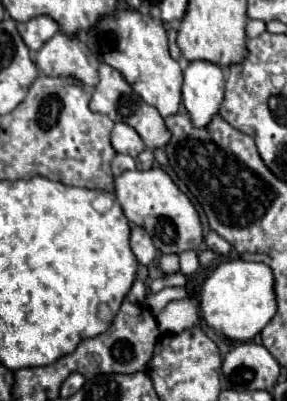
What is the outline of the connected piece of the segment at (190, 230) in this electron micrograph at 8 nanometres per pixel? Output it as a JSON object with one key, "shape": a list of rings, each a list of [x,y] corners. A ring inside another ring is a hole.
{"shape":[[[151,168],[145,172],[133,170],[115,176],[115,196],[129,222],[141,226],[163,254],[195,250],[203,242],[203,230],[195,206],[161,168]]]}

